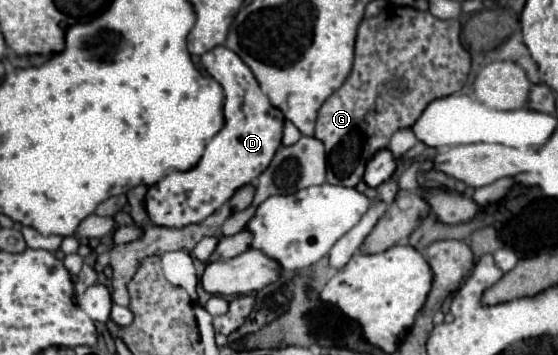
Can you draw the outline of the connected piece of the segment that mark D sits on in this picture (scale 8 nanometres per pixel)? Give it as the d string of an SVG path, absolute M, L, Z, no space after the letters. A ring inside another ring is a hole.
M219 45L201 55L201 67L225 91L225 127L211 139L201 163L189 171L173 171L149 187L147 213L149 219L161 227L185 227L207 219L229 201L237 189L253 183L267 169L281 145L283 113L271 105L267 95L259 89L251 69L237 53Z

